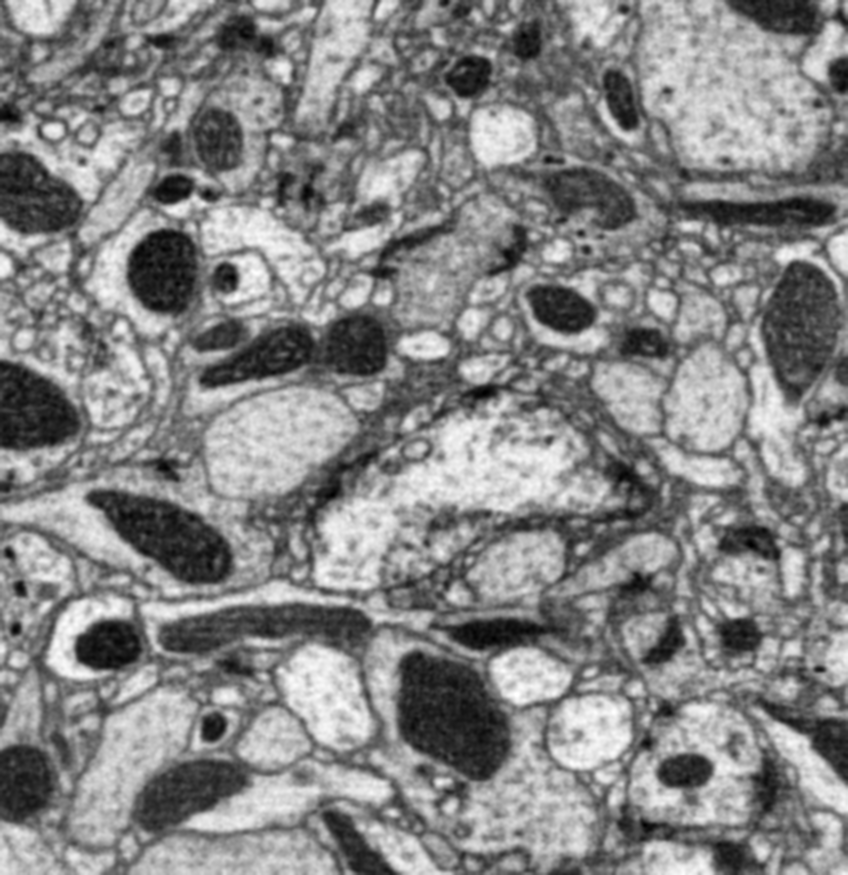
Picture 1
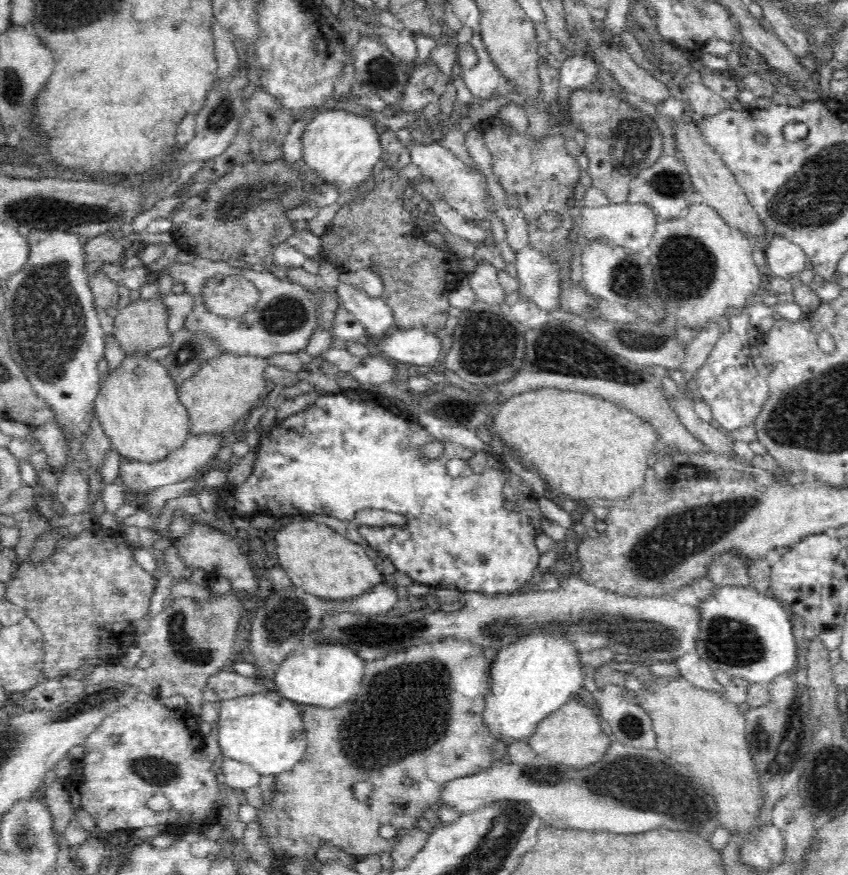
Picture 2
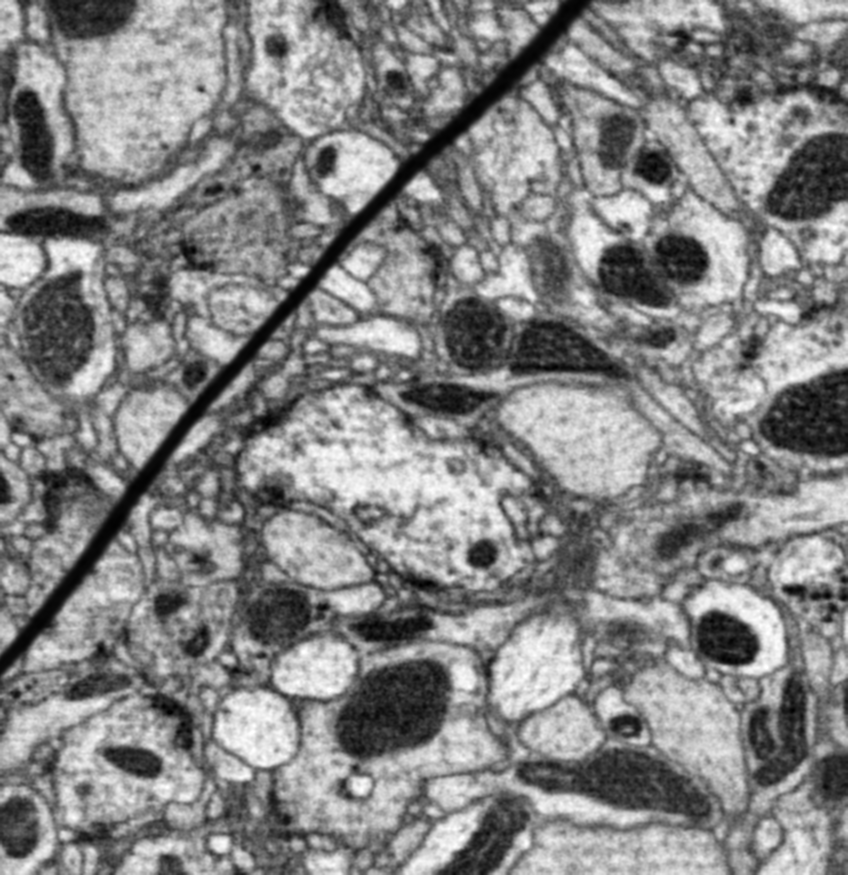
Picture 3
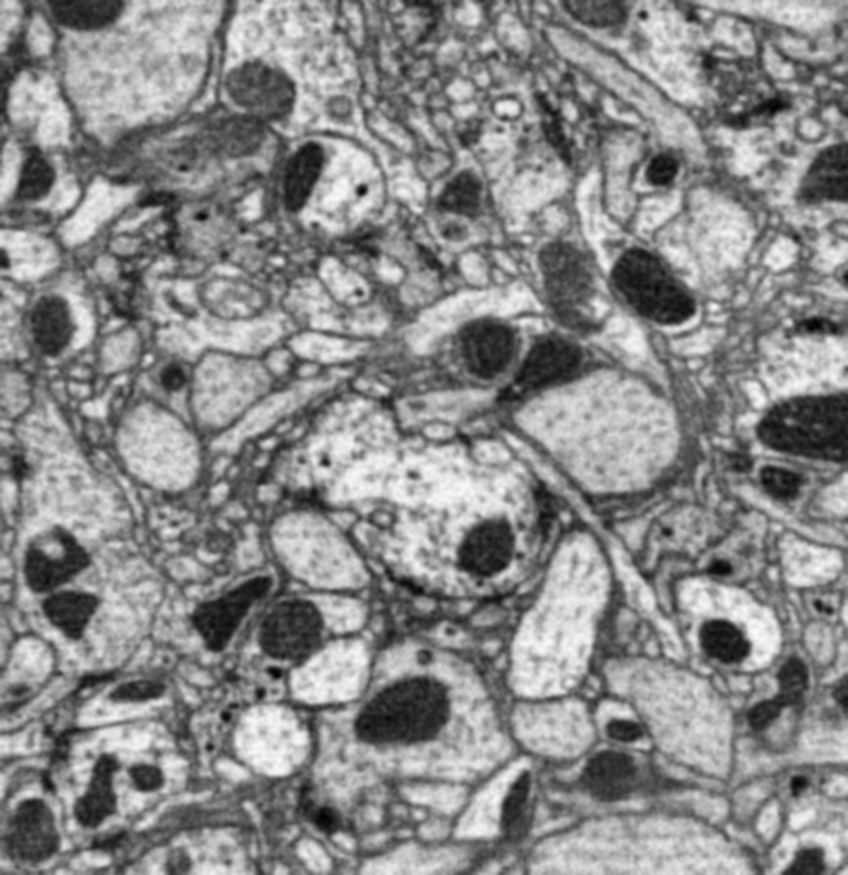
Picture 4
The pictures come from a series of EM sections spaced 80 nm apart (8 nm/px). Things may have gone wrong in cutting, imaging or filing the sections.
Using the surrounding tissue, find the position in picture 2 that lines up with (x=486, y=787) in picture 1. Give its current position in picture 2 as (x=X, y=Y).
(x=361, y=787)

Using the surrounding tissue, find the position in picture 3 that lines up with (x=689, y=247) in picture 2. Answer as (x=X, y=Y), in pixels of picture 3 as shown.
(x=682, y=241)

